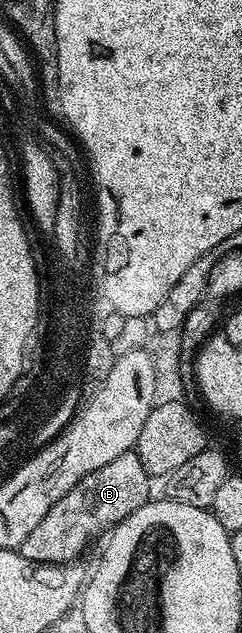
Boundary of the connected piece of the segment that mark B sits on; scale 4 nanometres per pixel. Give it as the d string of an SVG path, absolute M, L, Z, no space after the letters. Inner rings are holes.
M135 451L114 458L114 462L106 462L106 466L86 474L86 478L82 478L74 490L50 506L50 514L46 514L46 518L34 526L30 538L20 544L18 551L37 564L67 564L75 561L99 532L107 533L134 514L134 510L148 503L148 483L149 474L143 469Z

